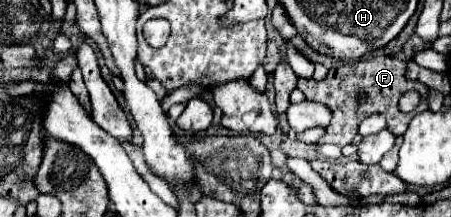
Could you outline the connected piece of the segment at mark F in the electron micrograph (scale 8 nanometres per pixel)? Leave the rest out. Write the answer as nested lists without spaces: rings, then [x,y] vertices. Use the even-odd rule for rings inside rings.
[[[387,55],[371,57],[371,59],[359,59],[359,61],[341,61],[335,67],[331,67],[327,77],[321,81],[299,77],[297,89],[303,91],[303,95],[307,95],[307,99],[313,99],[313,101],[327,105],[333,113],[331,123],[325,127],[325,135],[317,141],[317,145],[351,143],[355,133],[357,133],[359,123],[367,117],[367,113],[385,113],[387,129],[393,131],[395,135],[403,135],[411,117],[415,113],[427,109],[427,87],[421,81],[405,81],[405,61],[395,59],[395,57],[387,57]],[[359,91],[367,93],[367,101],[357,103],[355,95]],[[407,91],[419,91],[419,95],[421,95],[419,107],[413,109],[411,113],[403,113],[397,105],[401,95]]]

